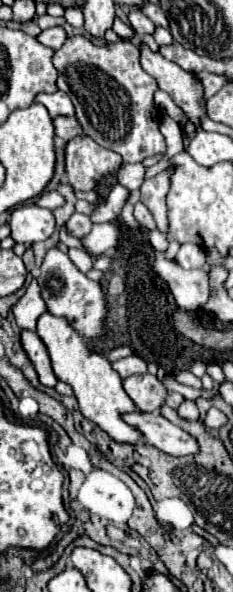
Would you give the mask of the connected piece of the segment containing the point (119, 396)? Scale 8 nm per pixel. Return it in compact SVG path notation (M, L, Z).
M44 312L38 320L38 336L48 348L48 354L52 358L52 368L54 368L54 374L58 376L58 380L68 382L72 386L74 396L76 396L78 406L80 406L80 412L88 420L98 424L114 442L132 444L132 446L138 444L142 438L140 430L126 424L122 420L122 414L140 412L140 410L128 398L126 390L122 388L122 378L120 378L120 374L116 374L112 370L110 362L104 356L90 352L86 342L76 334L76 330L70 328L70 324L64 318L56 318L48 312Z

